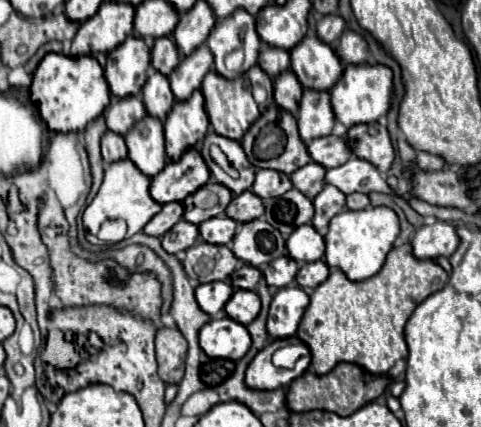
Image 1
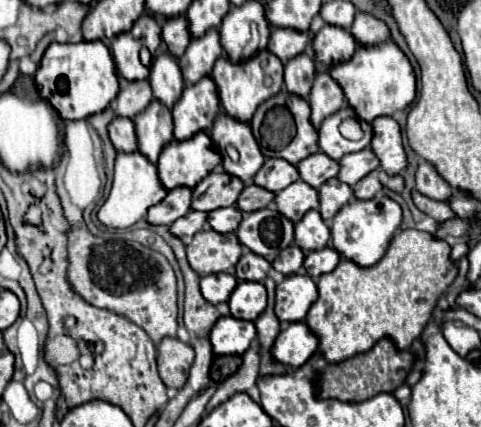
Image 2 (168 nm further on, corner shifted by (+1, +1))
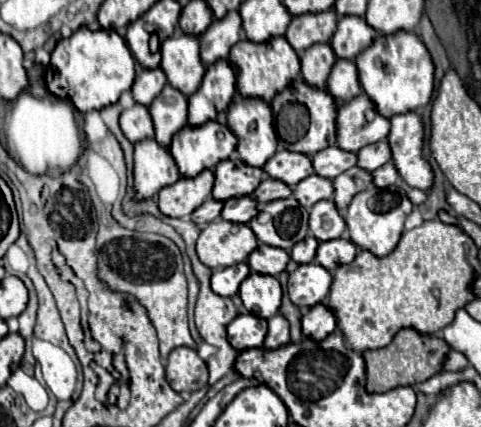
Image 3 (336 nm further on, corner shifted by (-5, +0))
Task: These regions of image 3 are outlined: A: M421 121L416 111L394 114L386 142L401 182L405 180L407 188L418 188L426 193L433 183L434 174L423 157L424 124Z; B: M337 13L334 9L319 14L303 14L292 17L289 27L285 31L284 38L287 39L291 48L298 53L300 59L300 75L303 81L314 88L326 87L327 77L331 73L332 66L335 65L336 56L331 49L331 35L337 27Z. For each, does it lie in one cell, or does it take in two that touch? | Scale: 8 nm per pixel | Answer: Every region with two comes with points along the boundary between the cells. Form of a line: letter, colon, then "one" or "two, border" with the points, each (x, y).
A: one
B: two, border (327, 43), (315, 43), (298, 53)

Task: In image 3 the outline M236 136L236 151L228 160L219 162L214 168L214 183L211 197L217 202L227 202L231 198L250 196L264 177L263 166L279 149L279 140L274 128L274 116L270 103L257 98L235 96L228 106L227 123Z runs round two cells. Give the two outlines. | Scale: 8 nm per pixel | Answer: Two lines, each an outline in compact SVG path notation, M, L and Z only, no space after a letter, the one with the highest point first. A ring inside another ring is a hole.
M235 96L228 106L226 126L236 136L235 154L247 166L263 169L267 160L273 157L279 149L279 140L274 128L274 116L270 103L257 98Z
M233 154L214 168L211 197L224 203L231 198L250 196L264 176L262 168L247 166L241 162L237 154Z

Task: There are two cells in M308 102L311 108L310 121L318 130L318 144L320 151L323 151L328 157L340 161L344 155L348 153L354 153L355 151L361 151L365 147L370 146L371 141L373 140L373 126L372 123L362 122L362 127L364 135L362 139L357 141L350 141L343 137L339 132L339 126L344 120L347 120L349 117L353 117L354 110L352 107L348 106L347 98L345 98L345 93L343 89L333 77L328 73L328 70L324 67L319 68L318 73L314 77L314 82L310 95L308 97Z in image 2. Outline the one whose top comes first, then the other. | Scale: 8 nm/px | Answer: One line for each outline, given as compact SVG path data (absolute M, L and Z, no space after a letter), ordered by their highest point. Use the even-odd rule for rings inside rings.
M324 67L319 68L314 77L314 82L308 102L311 108L310 121L317 130L329 115L333 115L342 106L348 104L343 89Z
M346 105L342 106L342 109L339 109L339 111L336 111L333 115L329 115L329 117L324 119L323 124L321 124L318 130L320 151L323 151L328 157L340 161L344 155L361 151L361 149L370 146L373 140L372 123L362 122L364 135L362 139L357 141L350 141L339 132L339 126L342 122L354 115L352 107Z

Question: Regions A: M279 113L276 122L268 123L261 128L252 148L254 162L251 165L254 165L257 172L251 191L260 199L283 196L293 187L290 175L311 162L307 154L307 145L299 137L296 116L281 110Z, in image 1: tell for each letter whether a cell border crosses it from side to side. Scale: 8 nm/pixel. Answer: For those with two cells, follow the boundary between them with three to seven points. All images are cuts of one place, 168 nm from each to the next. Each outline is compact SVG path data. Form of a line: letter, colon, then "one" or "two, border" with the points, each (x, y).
A: two, border (257, 169), (275, 169), (288, 177)

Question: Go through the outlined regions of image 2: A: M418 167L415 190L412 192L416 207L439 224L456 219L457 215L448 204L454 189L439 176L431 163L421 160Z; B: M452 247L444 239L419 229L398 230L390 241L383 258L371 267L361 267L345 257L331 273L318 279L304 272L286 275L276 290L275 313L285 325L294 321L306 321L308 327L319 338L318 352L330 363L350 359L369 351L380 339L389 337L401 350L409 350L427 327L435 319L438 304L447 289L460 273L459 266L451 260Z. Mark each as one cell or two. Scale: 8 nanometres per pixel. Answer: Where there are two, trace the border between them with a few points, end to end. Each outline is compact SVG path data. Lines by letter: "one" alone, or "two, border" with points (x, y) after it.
A: two, border (415, 190), (434, 200), (447, 202)
B: two, border (316, 279), (317, 297), (308, 308), (304, 319)

